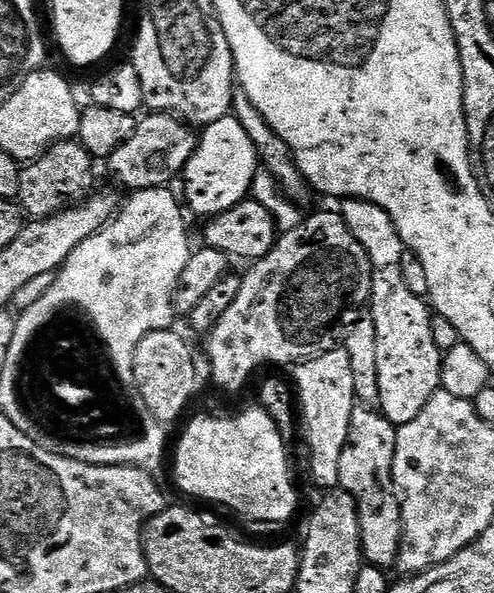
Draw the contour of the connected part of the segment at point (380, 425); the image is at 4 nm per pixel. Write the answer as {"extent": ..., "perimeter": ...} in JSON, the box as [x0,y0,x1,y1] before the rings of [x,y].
{"extent":[338,405,402,568],"perimeter":[[[355,405],[348,428],[348,440],[340,452],[338,486],[350,496],[358,509],[362,557],[369,565],[390,568],[398,561],[398,549],[402,539],[402,504],[388,485],[398,427],[393,426],[377,409]]]}

